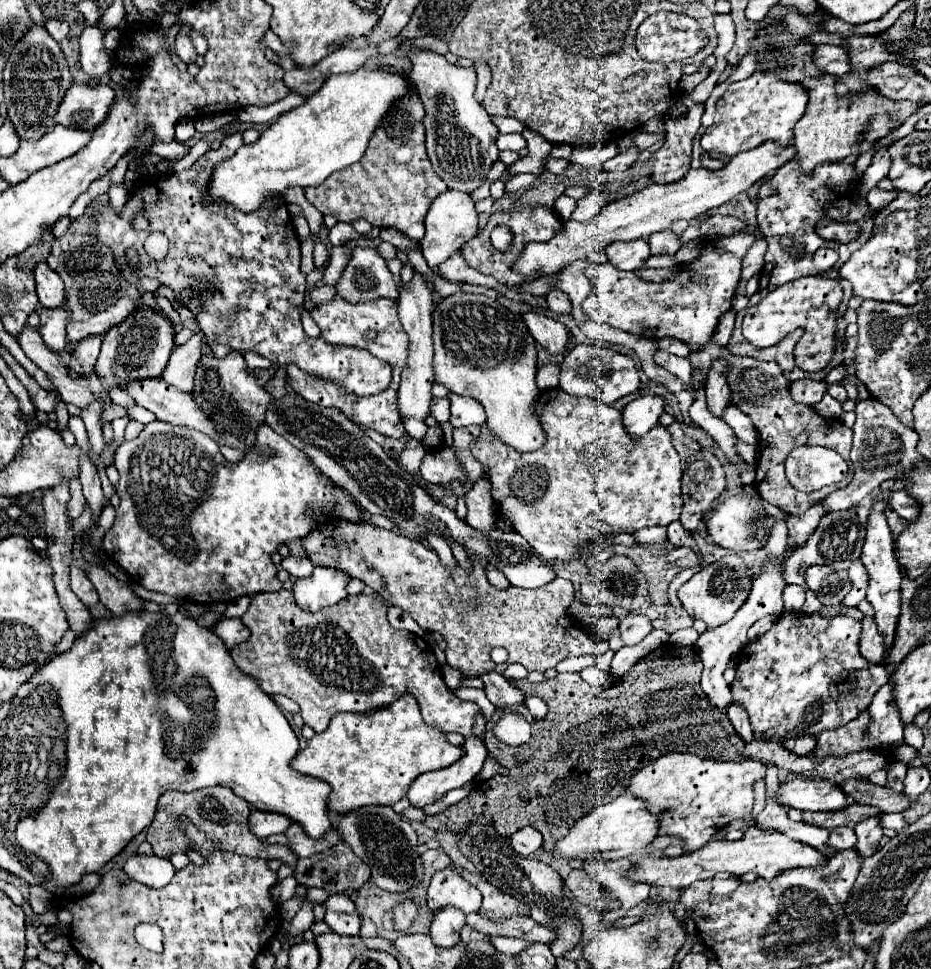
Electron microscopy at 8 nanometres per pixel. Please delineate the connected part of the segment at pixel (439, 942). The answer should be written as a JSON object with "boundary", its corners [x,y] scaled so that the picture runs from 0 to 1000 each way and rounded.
{"boundary":[[[478,936],[478,940],[472,940],[465,946],[463,953],[463,969],[469,977],[474,979],[482,979],[495,973],[495,959],[499,955],[499,944],[495,944],[495,940],[487,938],[487,936]]]}

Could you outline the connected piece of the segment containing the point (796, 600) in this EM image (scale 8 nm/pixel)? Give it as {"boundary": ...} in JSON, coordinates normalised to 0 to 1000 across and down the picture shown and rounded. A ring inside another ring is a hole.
{"boundary":[[[845,604],[841,610],[841,618],[843,618],[843,631],[860,631],[865,622],[865,606]]]}

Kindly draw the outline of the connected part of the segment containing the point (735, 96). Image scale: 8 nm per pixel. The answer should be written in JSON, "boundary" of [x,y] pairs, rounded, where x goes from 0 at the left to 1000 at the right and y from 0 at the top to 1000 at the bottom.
{"boundary":[[[811,75],[800,84],[785,86],[770,104],[768,127],[753,141],[755,156],[768,156],[774,162],[789,162],[792,158],[807,156],[830,143],[835,148],[847,148],[854,127],[865,117],[867,98],[860,88],[837,84],[826,75]]]}

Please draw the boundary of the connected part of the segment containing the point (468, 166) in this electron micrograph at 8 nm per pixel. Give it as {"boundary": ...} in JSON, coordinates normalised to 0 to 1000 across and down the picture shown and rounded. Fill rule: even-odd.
{"boundary":[[[439,53],[437,59],[444,63],[439,79],[448,88],[459,117],[454,129],[463,170],[484,197],[508,199],[523,187],[527,170],[536,164],[536,154],[532,150],[536,133],[530,129],[521,110],[508,100],[510,73],[506,69],[489,69],[480,65],[478,59],[463,53]]]}

